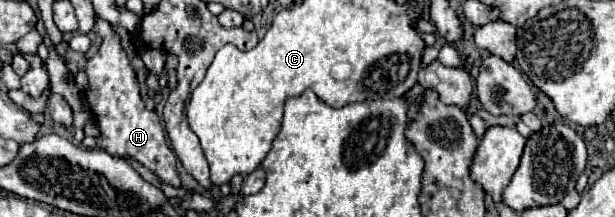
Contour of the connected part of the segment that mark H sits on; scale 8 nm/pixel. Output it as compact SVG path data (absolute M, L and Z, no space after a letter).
M95 16L93 32L103 42L101 42L99 52L95 54L95 58L91 58L87 62L85 70L87 70L87 76L89 76L89 88L83 94L85 94L85 100L89 104L89 110L95 116L95 126L101 132L95 138L97 146L101 150L105 150L107 154L111 154L111 156L133 158L135 162L143 164L153 174L157 174L163 184L179 188L181 178L179 178L179 172L177 172L177 156L167 146L165 130L161 126L161 120L159 120L157 112L145 108L145 102L141 98L137 72L135 72L131 60L127 58L127 52L121 46L119 34L115 32L115 28L107 20L103 20L99 16Z

